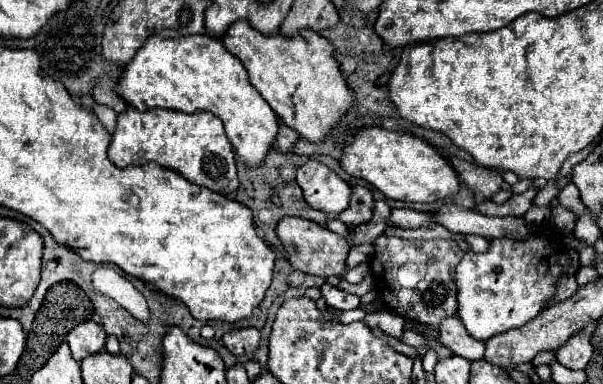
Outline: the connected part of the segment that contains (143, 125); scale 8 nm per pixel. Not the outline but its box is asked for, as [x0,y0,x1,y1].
[109,106,239,194]

